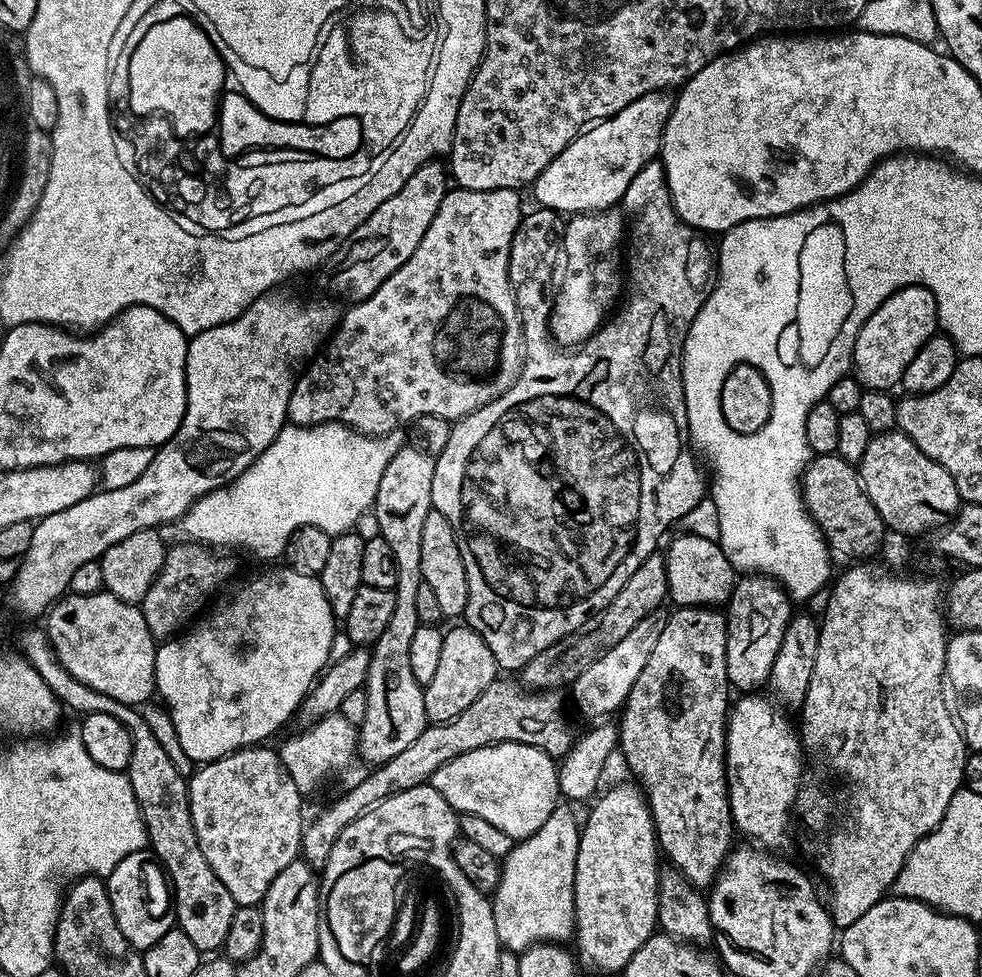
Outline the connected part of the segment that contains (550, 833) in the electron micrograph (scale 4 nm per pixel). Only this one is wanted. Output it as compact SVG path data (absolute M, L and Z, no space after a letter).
M557 806L540 830L513 843L508 855L503 857L500 881L490 899L494 926L507 951L519 954L535 944L563 945L573 939L576 931L574 870L580 830L575 814L568 808Z

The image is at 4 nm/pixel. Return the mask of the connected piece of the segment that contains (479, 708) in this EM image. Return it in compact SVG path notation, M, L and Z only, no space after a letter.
M498 678L458 718L445 724L428 724L402 750L402 754L394 754L385 764L377 764L371 769L369 776L364 776L349 792L344 792L325 812L309 819L304 825L300 837L300 851L303 859L313 866L322 866L328 860L334 842L338 842L338 834L350 826L369 808L375 808L386 798L398 794L402 790L410 790L419 784L429 783L431 775L440 766L468 751L478 750L498 743L528 743L541 748L553 758L563 758L573 746L574 735L568 720L564 717L564 700L556 690L529 690L519 683Z

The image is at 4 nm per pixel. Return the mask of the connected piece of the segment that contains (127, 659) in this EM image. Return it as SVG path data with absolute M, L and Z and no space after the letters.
M101 590L94 594L65 595L56 601L46 613L46 631L52 651L58 662L74 676L78 682L98 690L123 704L143 706L153 699L156 692L156 649L158 641L146 626L143 611L137 605L128 604L113 592Z

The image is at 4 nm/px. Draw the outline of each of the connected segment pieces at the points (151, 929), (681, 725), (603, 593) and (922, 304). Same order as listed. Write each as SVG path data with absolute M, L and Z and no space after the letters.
M145 850L122 858L122 862L118 862L118 866L114 866L114 870L106 878L110 906L118 922L118 930L122 930L126 942L130 942L130 946L137 950L154 946L154 942L158 942L162 934L174 927L173 911L156 908L154 878L150 875L150 870L159 868L160 859L151 850Z
M677 607L673 616L669 615L664 621L662 634L658 634L658 643L650 653L650 659L646 666L642 666L642 674L638 674L638 682L630 690L624 707L618 713L618 752L624 755L628 768L633 772L635 783L639 785L648 801L648 808L652 811L652 821L656 827L656 843L663 859L667 861L676 871L681 872L688 880L688 883L697 890L708 890L720 868L728 859L728 853L734 847L734 825L732 823L732 811L728 805L728 775L724 765L724 733L728 723L730 711L730 685L726 674L726 638L728 637L728 621L723 611L711 608L682 608Z
M659 159L646 162L646 166L642 166L642 170L634 174L634 182L626 186L622 204L630 213L630 247L626 252L626 295L623 297L622 307L611 319L600 325L600 329L590 337L586 346L573 351L576 353L569 360L558 361L556 368L538 369L536 380L516 379L511 388L506 389L498 398L474 410L469 416L455 421L450 430L450 438L446 438L446 446L440 455L435 457L432 506L448 519L450 526L456 531L458 550L462 554L462 566L466 566L468 601L463 619L467 627L474 629L486 642L486 646L490 646L490 654L494 654L501 669L525 668L530 658L542 654L546 646L581 631L587 625L584 623L603 612L604 607L614 598L614 594L618 594L618 590L626 586L626 578L630 578L630 574L634 574L634 570L638 570L638 566L642 566L642 562L646 562L646 558L657 551L656 543L659 542L660 535L671 524L679 525L683 516L689 514L706 496L706 480L704 484L704 476L696 465L697 457L690 447L687 430L690 419L684 405L684 383L680 377L680 362L684 355L684 340L688 336L688 328L700 307L704 305L704 299L708 297L714 283L714 252L713 249L712 252L708 249L708 244L704 241L707 239L692 225L681 220L676 209L672 207L668 179L664 173L664 165Z
M917 286L898 290L886 298L886 302L882 302L878 310L866 318L862 330L858 330L851 366L856 381L865 389L895 389L906 366L910 366L910 358L914 358L921 346L937 332L936 299L929 288Z

